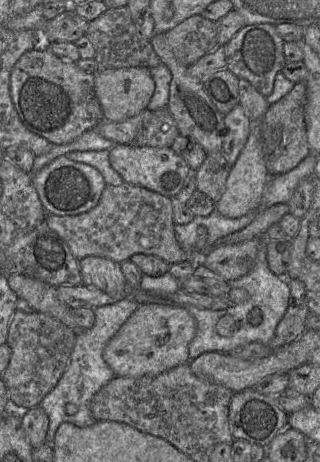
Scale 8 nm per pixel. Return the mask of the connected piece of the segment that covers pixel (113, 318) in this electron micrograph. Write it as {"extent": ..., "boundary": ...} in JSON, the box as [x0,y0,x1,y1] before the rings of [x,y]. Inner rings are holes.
{"extent":[40,297,140,445],"boundary":[[[126,297],[114,304],[94,308],[95,324],[92,328],[78,333],[67,369],[57,385],[40,403],[40,406],[49,418],[45,444],[50,445],[53,442],[55,433],[63,422],[72,423],[80,428],[91,426],[96,422],[90,410],[91,399],[104,385],[115,377],[115,373],[103,359],[104,348],[139,306],[140,304],[131,297]],[[68,403],[77,406],[76,413],[69,415],[65,412],[65,406]]]}

